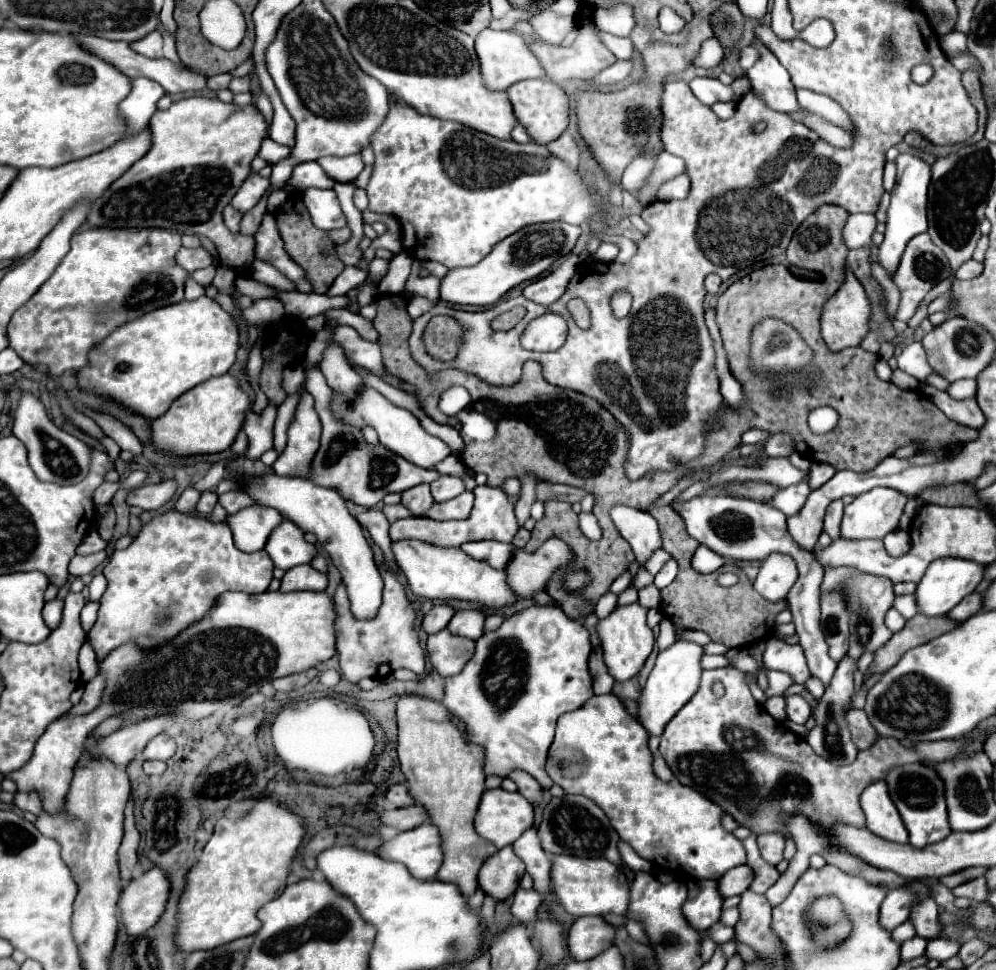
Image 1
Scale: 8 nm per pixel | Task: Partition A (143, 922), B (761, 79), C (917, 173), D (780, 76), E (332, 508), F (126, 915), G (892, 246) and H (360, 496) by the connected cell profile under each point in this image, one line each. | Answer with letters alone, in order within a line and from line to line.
A F
B D
C G
E
H

